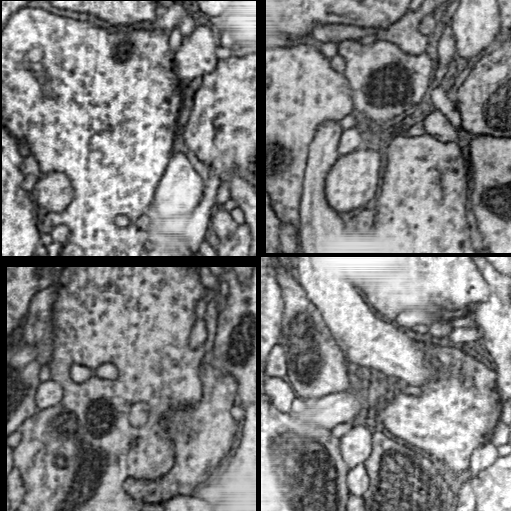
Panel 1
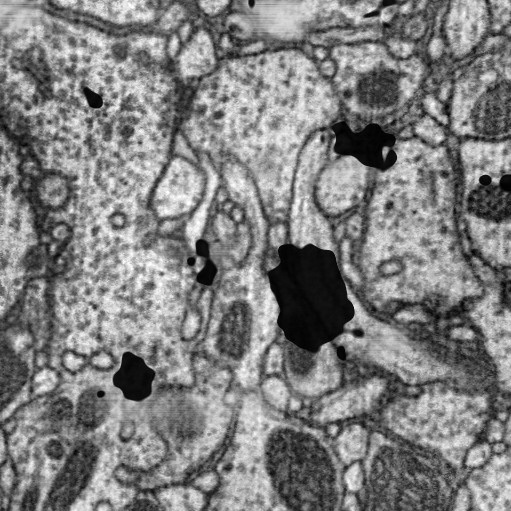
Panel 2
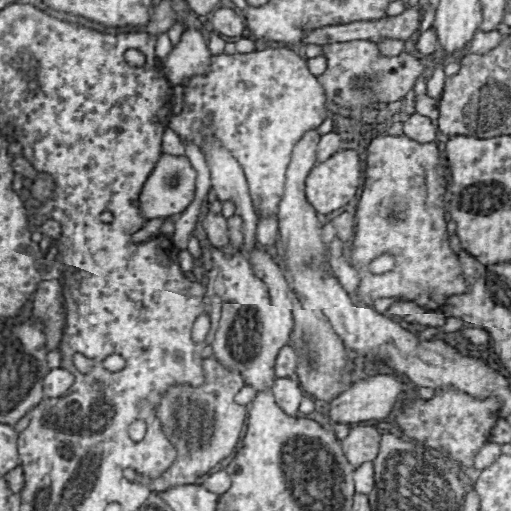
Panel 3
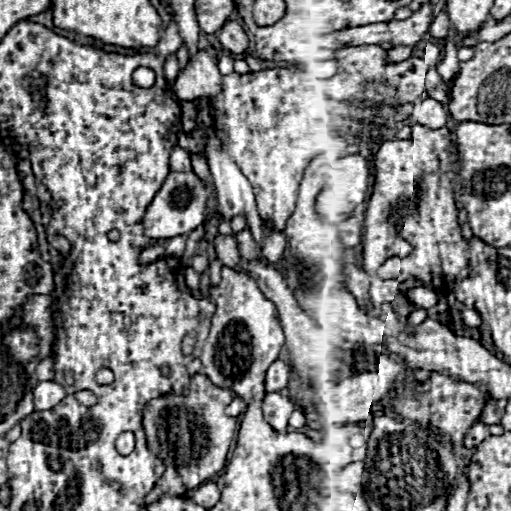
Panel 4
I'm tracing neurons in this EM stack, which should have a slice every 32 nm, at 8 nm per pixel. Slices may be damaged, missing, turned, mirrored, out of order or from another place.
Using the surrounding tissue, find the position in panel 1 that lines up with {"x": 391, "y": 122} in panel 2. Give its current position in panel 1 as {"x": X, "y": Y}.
{"x": 401, "y": 119}

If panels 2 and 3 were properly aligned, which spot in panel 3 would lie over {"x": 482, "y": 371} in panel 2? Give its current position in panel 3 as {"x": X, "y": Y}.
{"x": 492, "y": 373}

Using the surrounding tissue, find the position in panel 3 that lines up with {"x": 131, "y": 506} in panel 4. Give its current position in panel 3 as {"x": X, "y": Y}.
{"x": 143, "y": 492}

